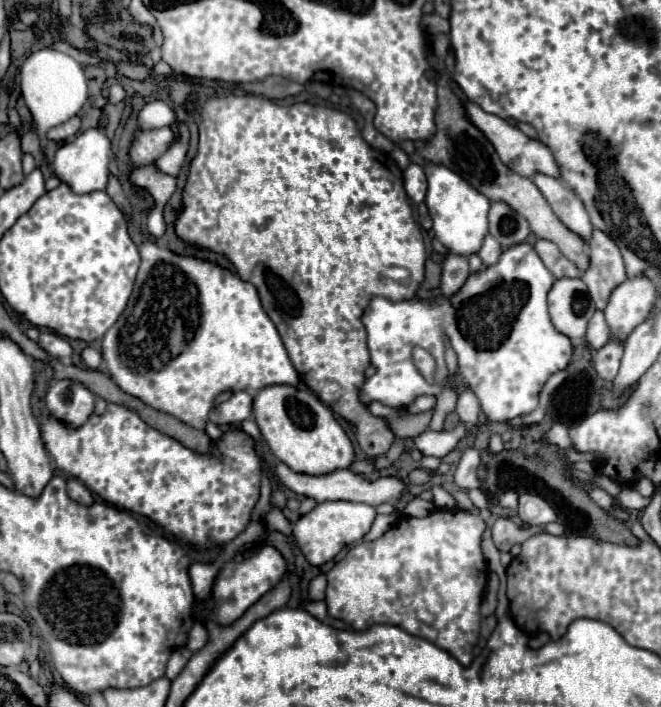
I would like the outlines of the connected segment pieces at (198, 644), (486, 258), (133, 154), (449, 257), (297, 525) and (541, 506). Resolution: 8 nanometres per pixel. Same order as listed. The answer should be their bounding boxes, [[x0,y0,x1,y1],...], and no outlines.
[[186,623,207,652],[479,235,503,267],[129,127,175,167],[441,253,469,299],[293,501,375,565],[519,493,557,525]]

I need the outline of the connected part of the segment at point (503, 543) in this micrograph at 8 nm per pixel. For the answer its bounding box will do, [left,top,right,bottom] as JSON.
[491,517,535,551]

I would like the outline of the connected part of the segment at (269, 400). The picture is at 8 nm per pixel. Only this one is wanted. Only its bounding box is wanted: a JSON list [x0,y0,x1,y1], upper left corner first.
[253,385,355,475]

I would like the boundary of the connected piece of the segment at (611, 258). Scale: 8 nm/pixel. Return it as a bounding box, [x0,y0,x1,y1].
[583,229,627,311]

